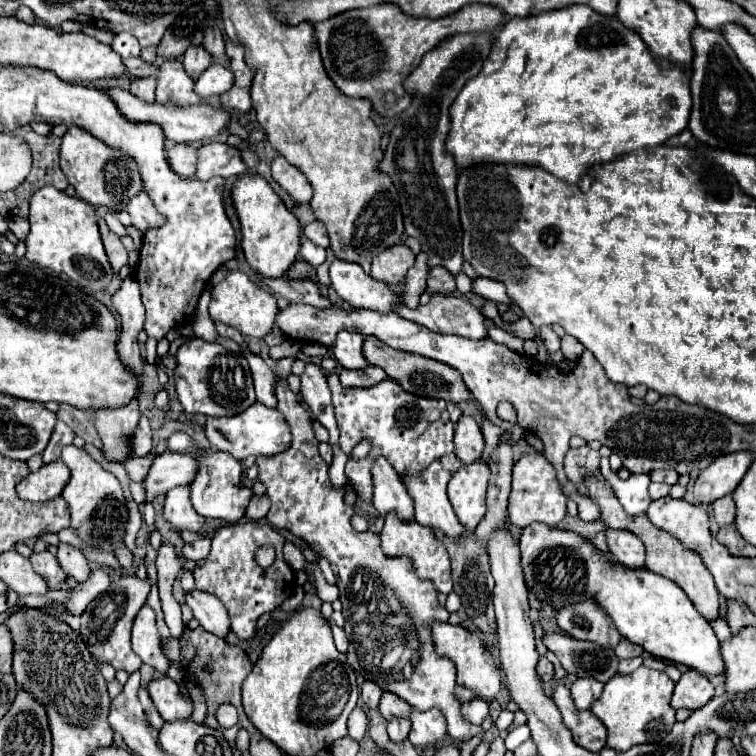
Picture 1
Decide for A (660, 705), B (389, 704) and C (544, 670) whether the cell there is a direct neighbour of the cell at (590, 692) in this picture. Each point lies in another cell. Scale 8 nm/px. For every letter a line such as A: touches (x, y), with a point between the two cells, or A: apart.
A: touches (597, 699)
B: apart
C: apart

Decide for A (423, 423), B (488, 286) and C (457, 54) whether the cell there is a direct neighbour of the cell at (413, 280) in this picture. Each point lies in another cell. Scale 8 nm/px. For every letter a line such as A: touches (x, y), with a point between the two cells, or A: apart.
A: apart
B: apart
C: touches (427, 258)

